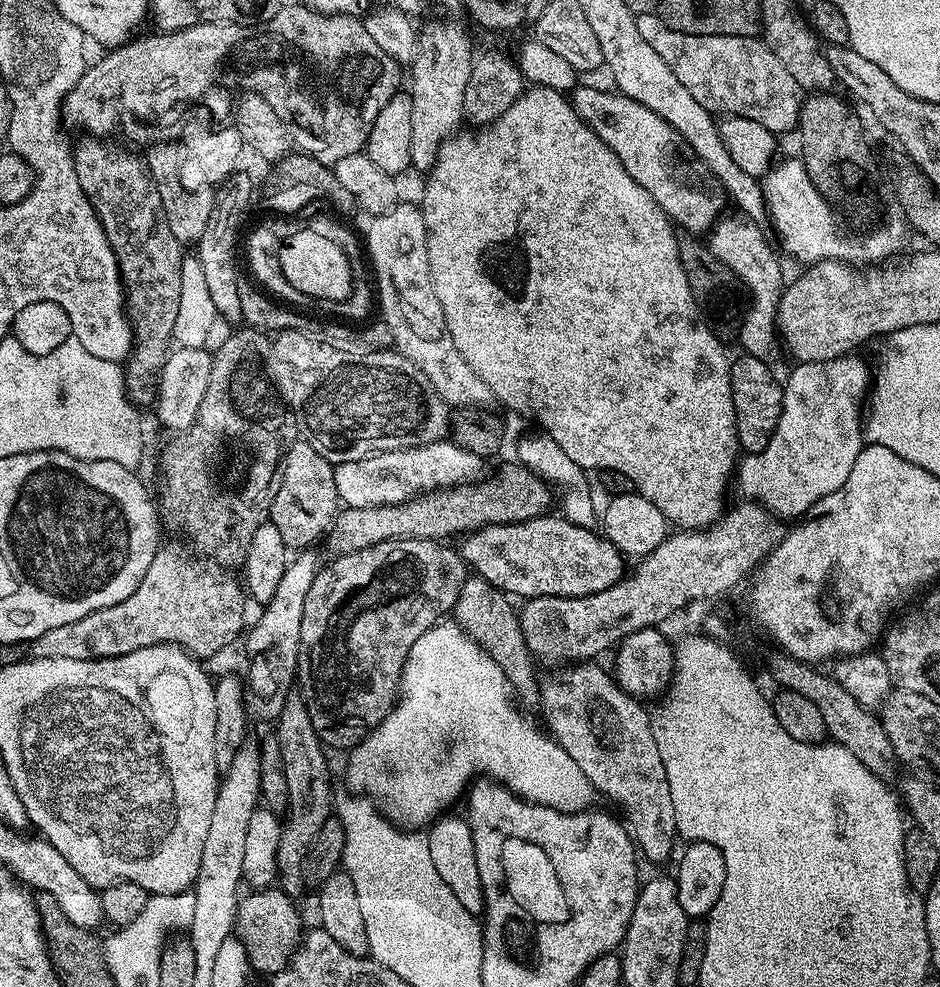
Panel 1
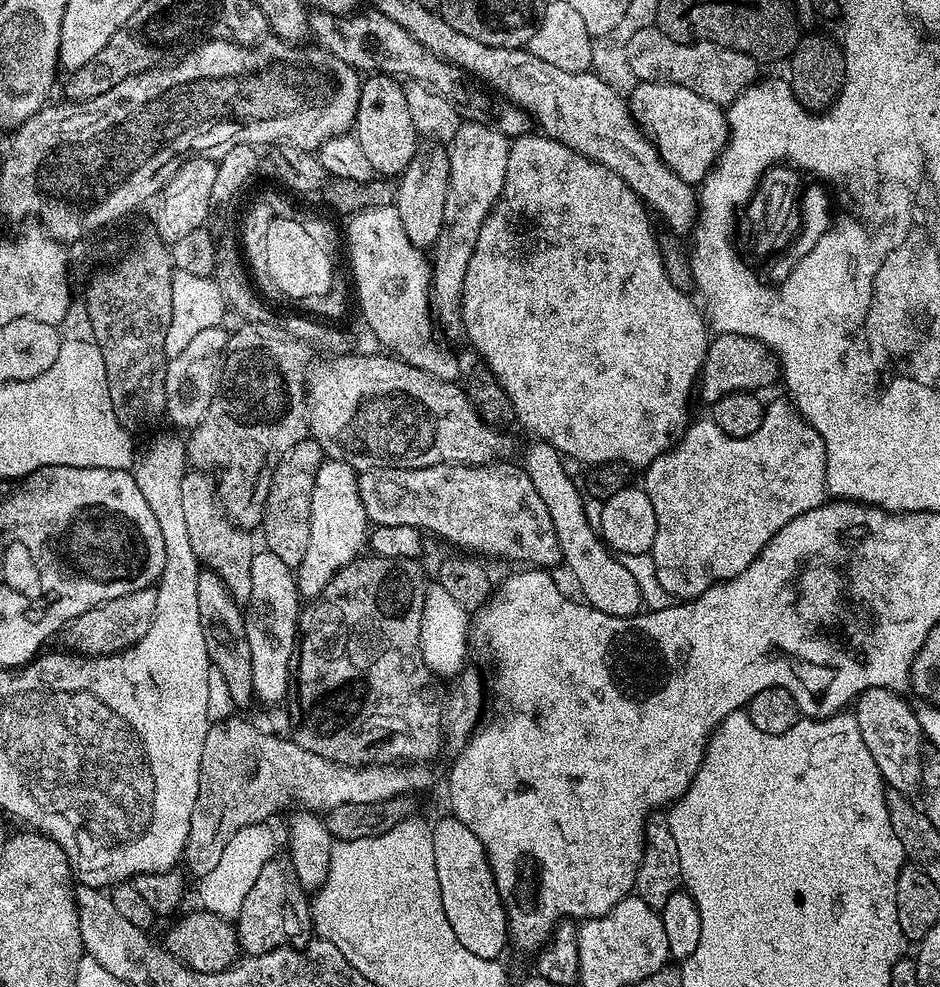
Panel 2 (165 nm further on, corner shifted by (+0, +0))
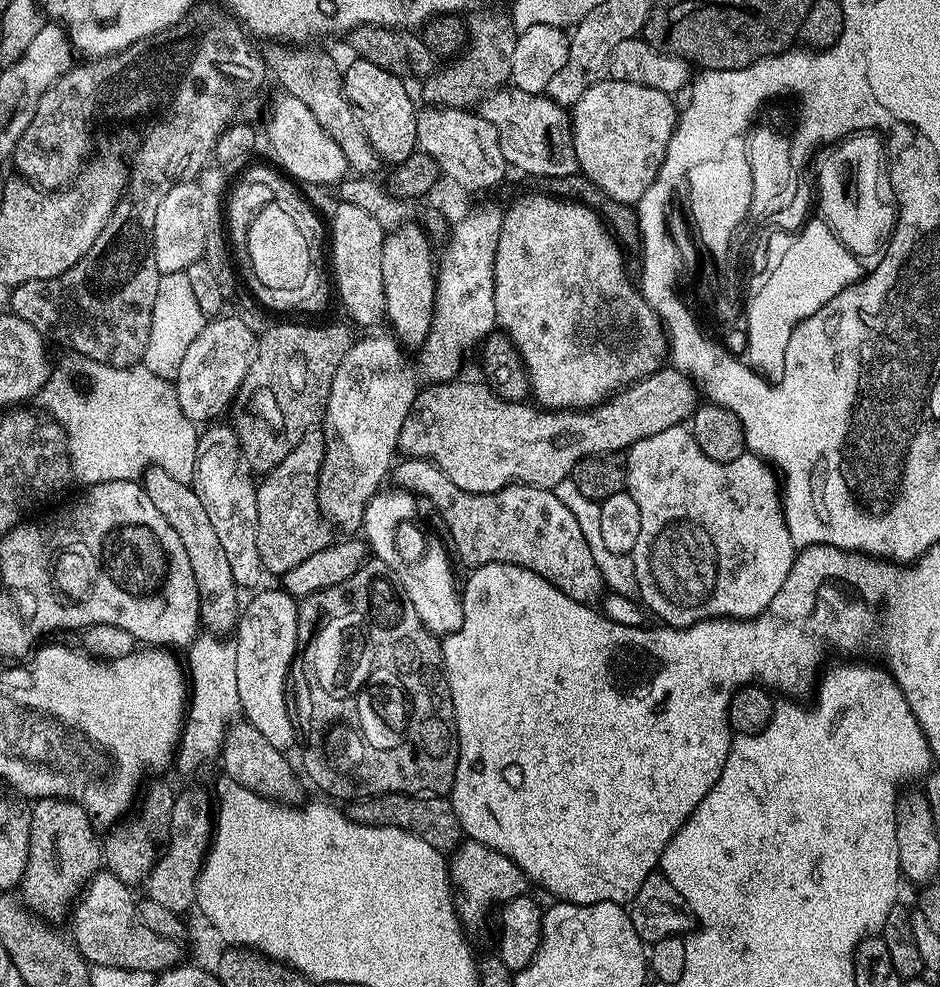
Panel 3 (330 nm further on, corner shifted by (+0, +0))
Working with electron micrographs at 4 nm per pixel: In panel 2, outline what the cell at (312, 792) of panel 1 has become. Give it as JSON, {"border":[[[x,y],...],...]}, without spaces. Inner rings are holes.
{"border":[[[273,855],[262,866],[254,886],[246,894],[240,915],[235,917],[234,927],[241,949],[250,956],[261,956],[285,946],[301,949],[308,945],[313,931],[310,896],[298,882],[298,874],[287,855]]]}

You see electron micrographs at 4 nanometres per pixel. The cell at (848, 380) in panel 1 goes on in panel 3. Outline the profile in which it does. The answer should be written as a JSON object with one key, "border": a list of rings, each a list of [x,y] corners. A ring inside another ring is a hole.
{"border":[[[684,426],[642,438],[627,449],[626,459],[626,490],[638,502],[638,514],[642,514],[642,530],[638,530],[638,542],[634,542],[630,559],[643,607],[660,619],[657,621],[674,628],[717,618],[751,620],[766,611],[774,602],[774,594],[782,590],[798,551],[784,521],[782,484],[777,473],[751,454],[725,464],[706,458]]]}

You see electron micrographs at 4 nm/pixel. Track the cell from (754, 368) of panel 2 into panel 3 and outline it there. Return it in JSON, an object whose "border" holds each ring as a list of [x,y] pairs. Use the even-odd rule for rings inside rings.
{"border":[[[665,366],[653,376],[620,389],[603,404],[583,410],[545,410],[535,403],[504,401],[484,382],[467,384],[464,378],[425,387],[416,393],[416,403],[404,419],[399,451],[413,460],[429,460],[443,470],[462,490],[474,494],[497,492],[508,484],[529,484],[555,490],[558,482],[569,479],[576,463],[587,456],[607,452],[623,453],[642,438],[681,427],[698,407],[698,389],[691,376],[675,366]]]}

